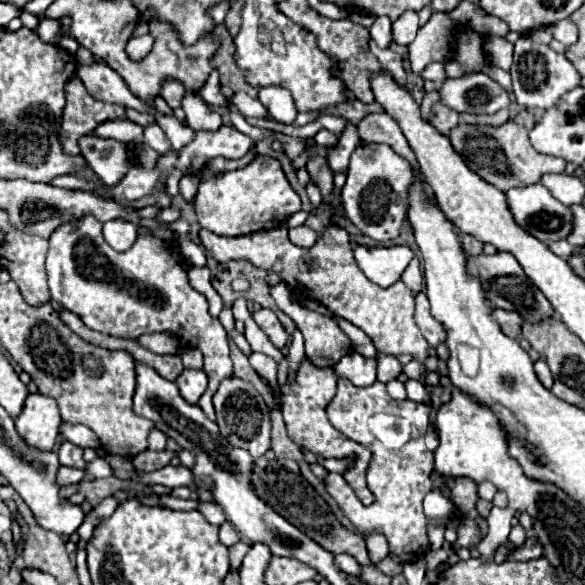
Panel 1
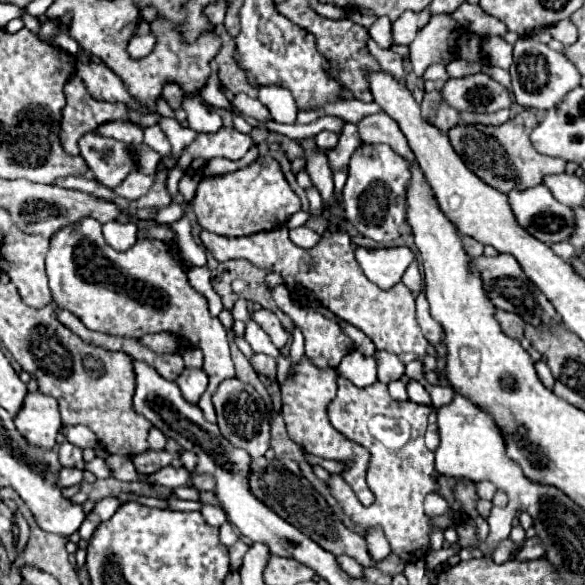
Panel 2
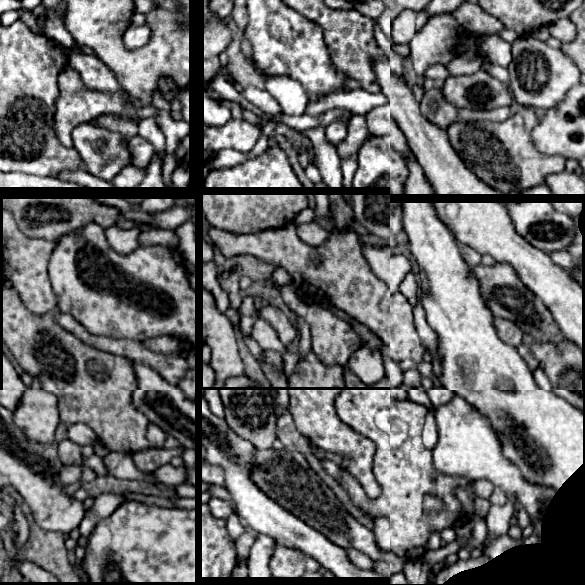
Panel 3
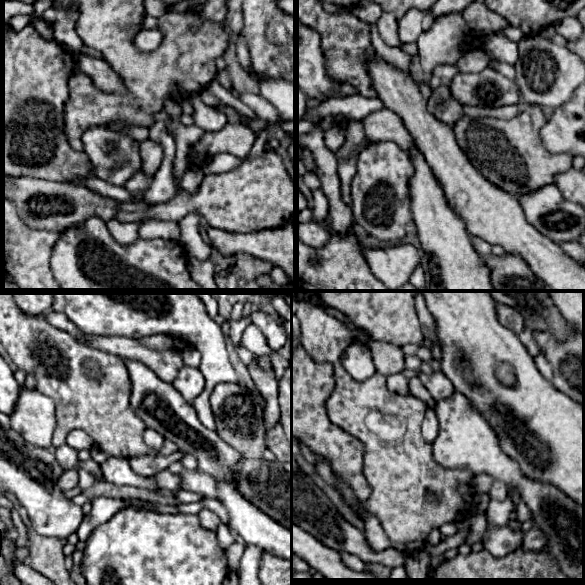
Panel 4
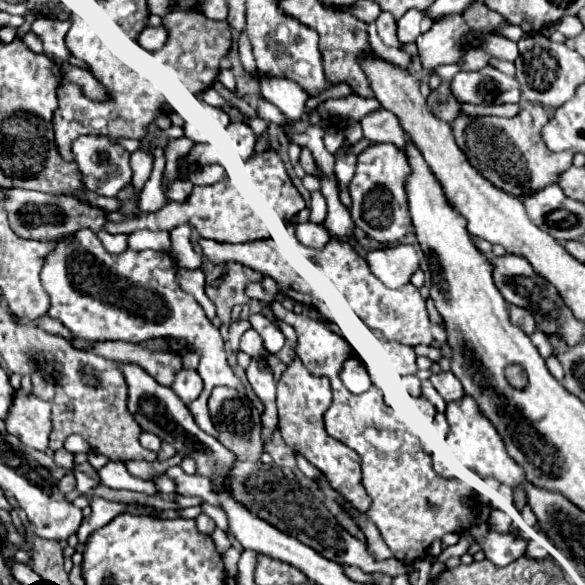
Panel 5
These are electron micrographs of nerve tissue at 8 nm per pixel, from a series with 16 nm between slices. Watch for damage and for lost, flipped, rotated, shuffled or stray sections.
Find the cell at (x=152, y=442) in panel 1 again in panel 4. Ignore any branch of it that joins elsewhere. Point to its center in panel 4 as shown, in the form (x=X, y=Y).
(x=154, y=440)

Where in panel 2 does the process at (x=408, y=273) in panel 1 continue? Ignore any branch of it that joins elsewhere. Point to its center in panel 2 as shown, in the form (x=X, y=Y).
(x=412, y=279)

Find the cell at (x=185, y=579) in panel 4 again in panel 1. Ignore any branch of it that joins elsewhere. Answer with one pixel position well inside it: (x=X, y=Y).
(x=158, y=574)

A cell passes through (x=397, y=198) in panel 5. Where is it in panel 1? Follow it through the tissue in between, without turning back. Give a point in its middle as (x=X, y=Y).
(x=377, y=195)

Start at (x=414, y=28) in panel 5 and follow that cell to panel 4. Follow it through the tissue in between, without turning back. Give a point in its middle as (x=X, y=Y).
(x=410, y=27)

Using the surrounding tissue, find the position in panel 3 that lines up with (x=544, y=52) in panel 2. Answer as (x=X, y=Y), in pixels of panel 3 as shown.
(x=543, y=50)

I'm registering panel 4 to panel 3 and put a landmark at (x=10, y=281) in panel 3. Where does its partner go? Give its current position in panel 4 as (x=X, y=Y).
(x=11, y=272)

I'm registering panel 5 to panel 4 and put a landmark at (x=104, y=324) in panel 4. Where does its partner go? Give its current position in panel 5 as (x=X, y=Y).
(x=100, y=328)

